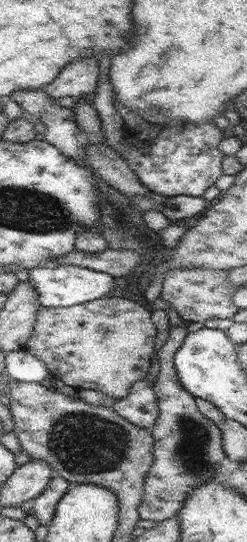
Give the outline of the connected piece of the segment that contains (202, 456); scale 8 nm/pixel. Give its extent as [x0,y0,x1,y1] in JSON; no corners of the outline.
[138,319,227,522]

